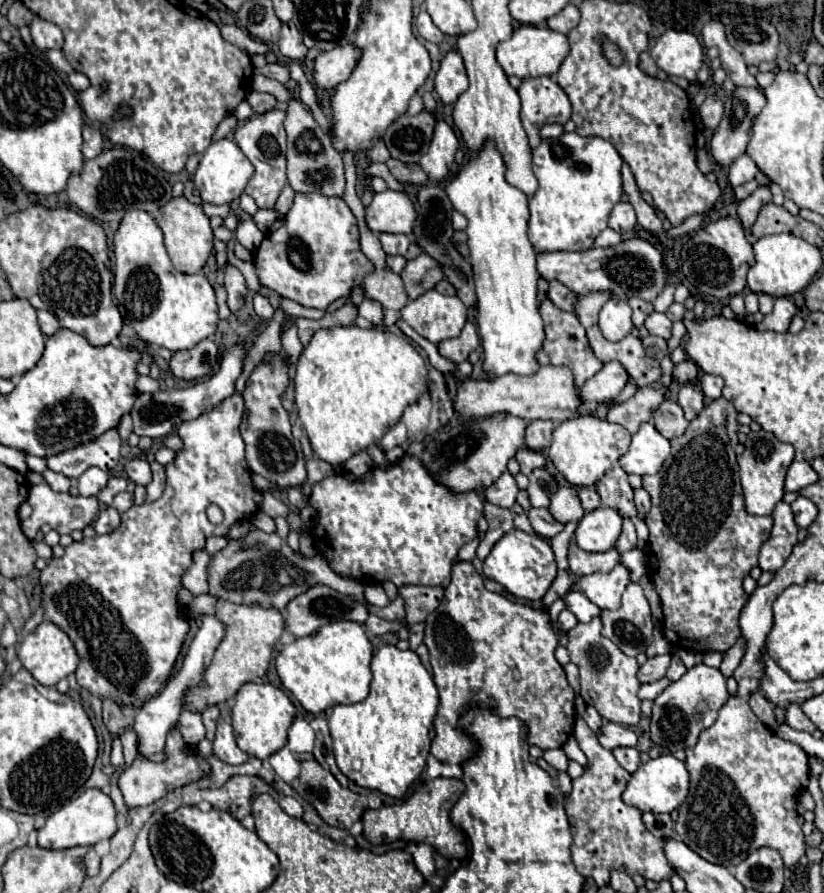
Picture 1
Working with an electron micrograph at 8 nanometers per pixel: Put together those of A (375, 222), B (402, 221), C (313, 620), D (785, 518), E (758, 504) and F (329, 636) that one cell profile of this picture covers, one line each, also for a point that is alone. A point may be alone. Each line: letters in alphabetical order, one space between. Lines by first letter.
A B
C
D
E
F

